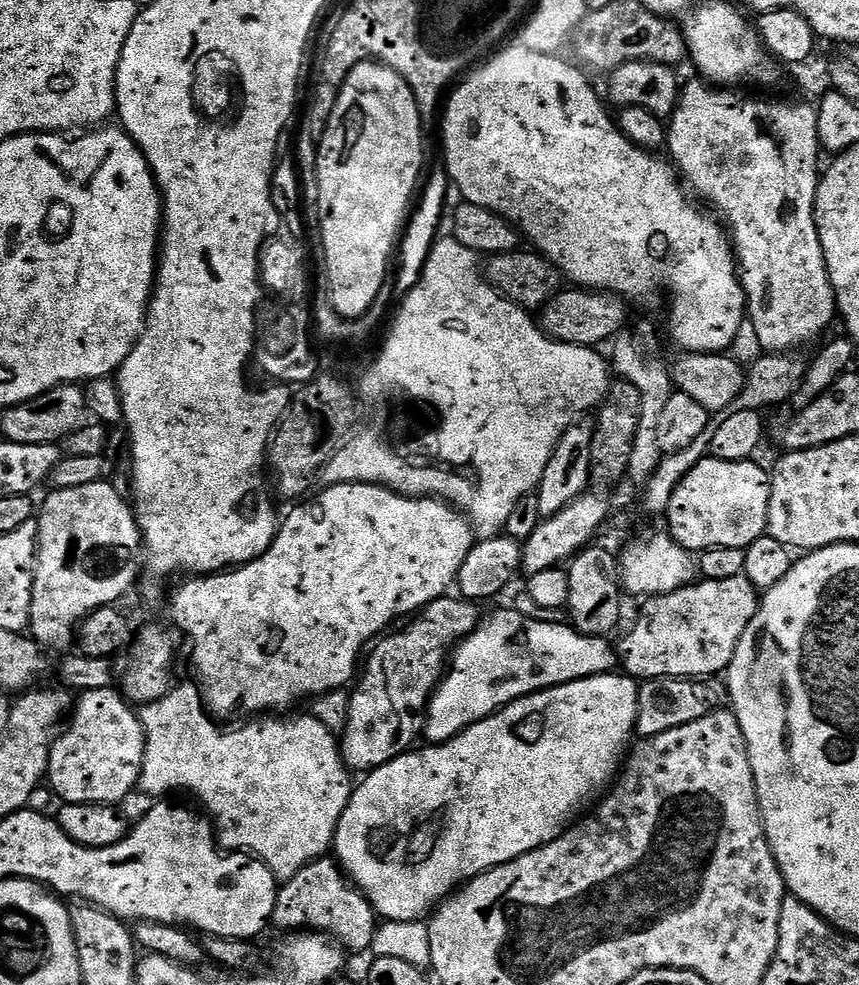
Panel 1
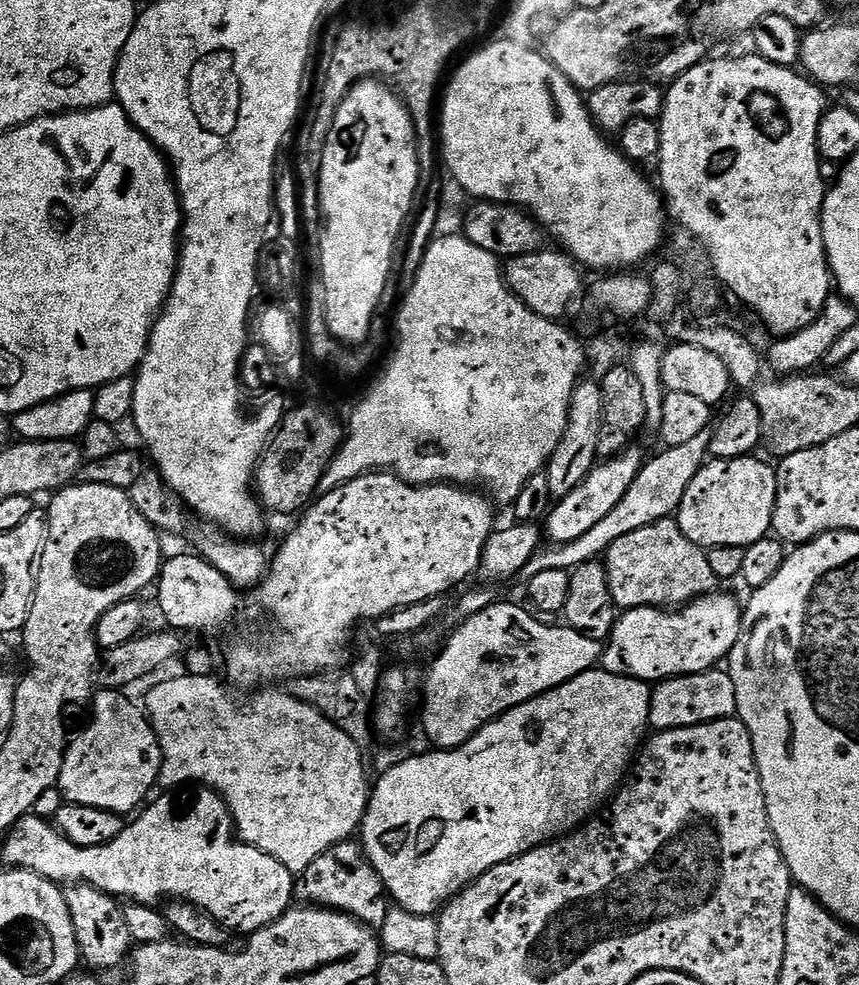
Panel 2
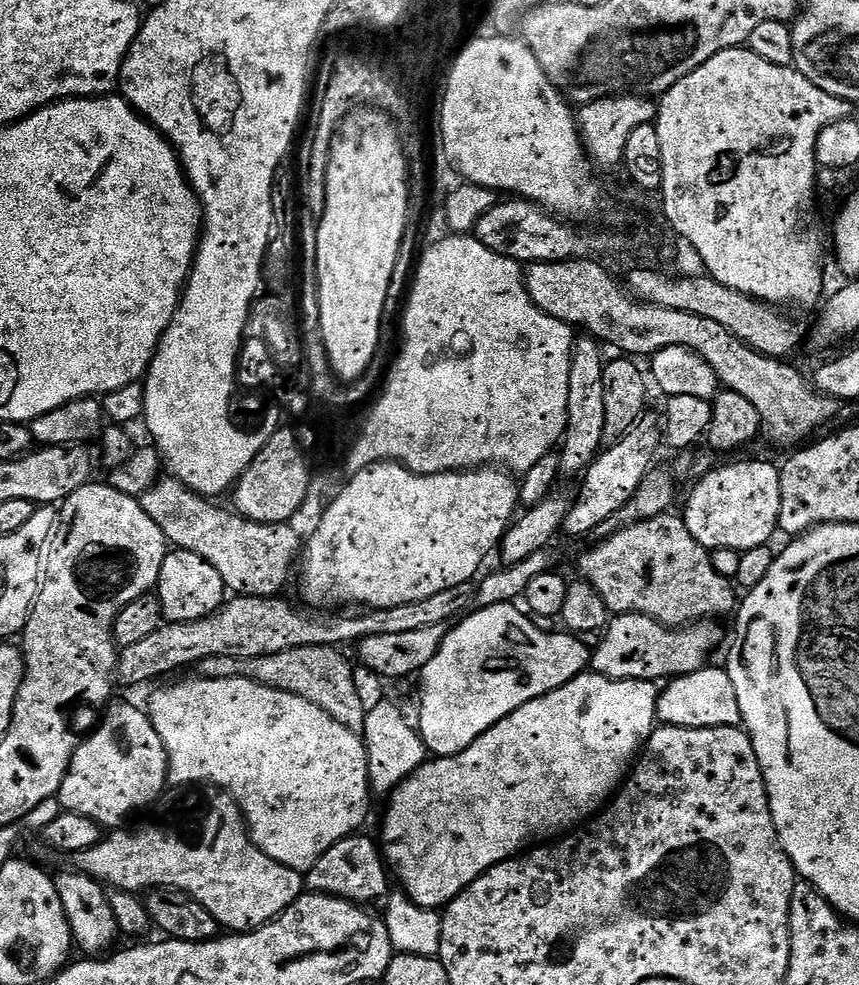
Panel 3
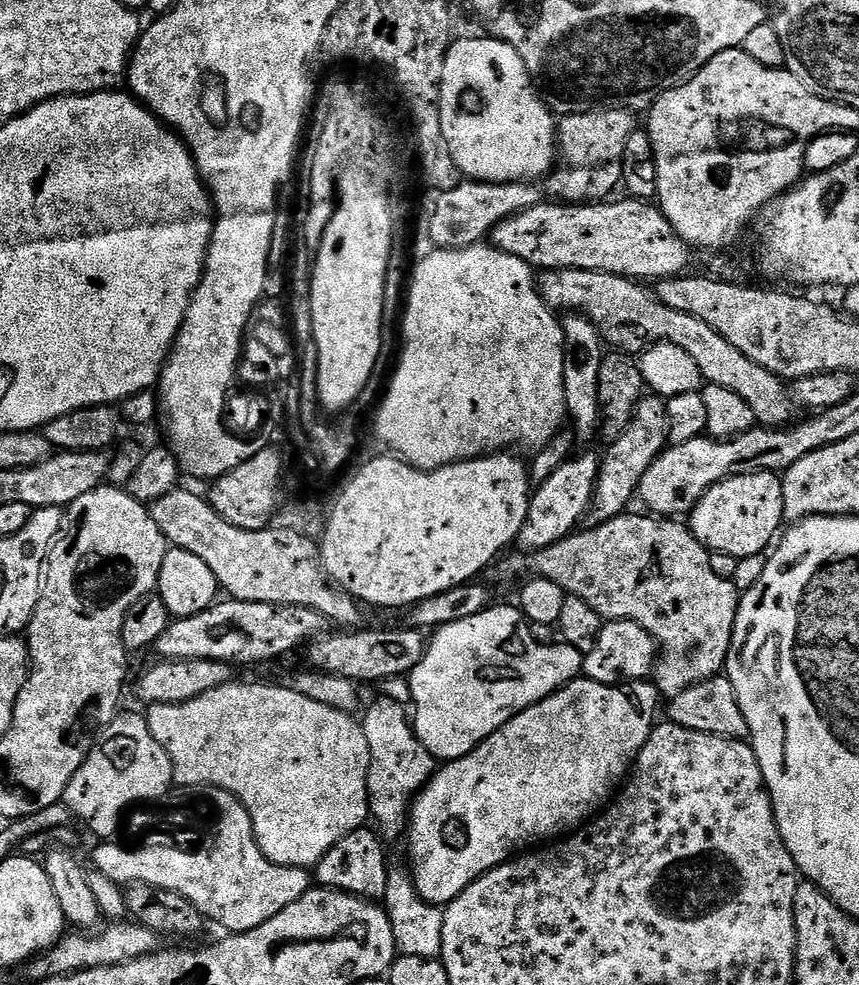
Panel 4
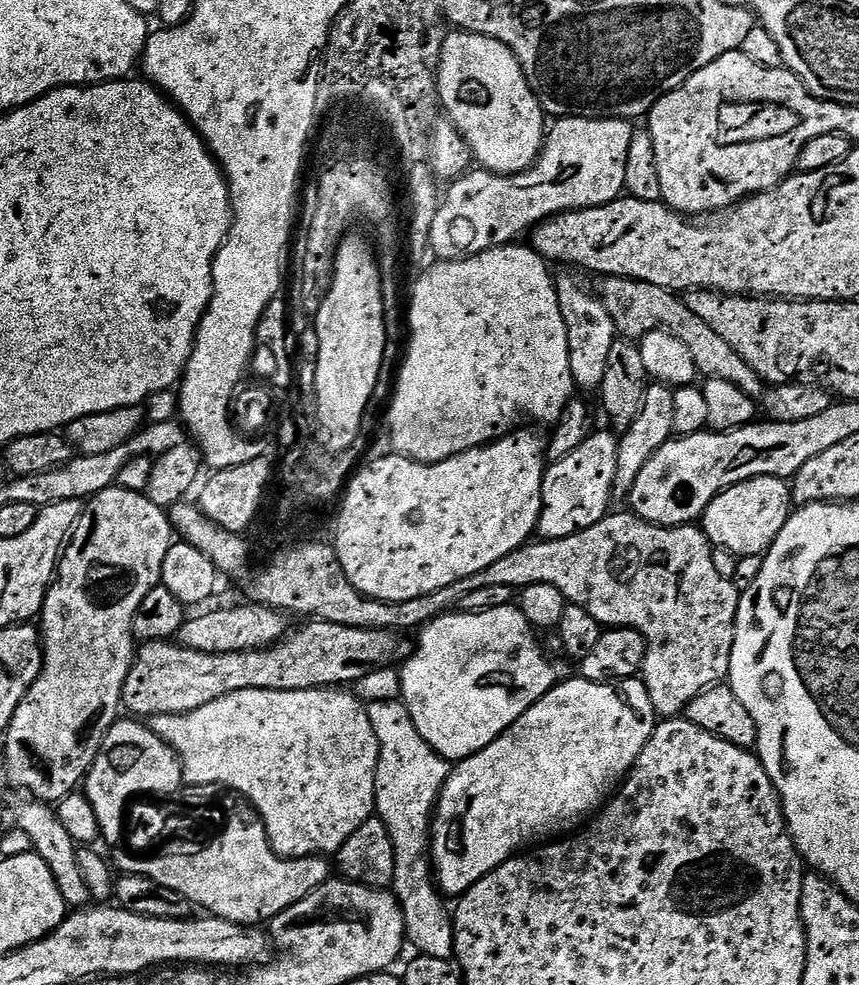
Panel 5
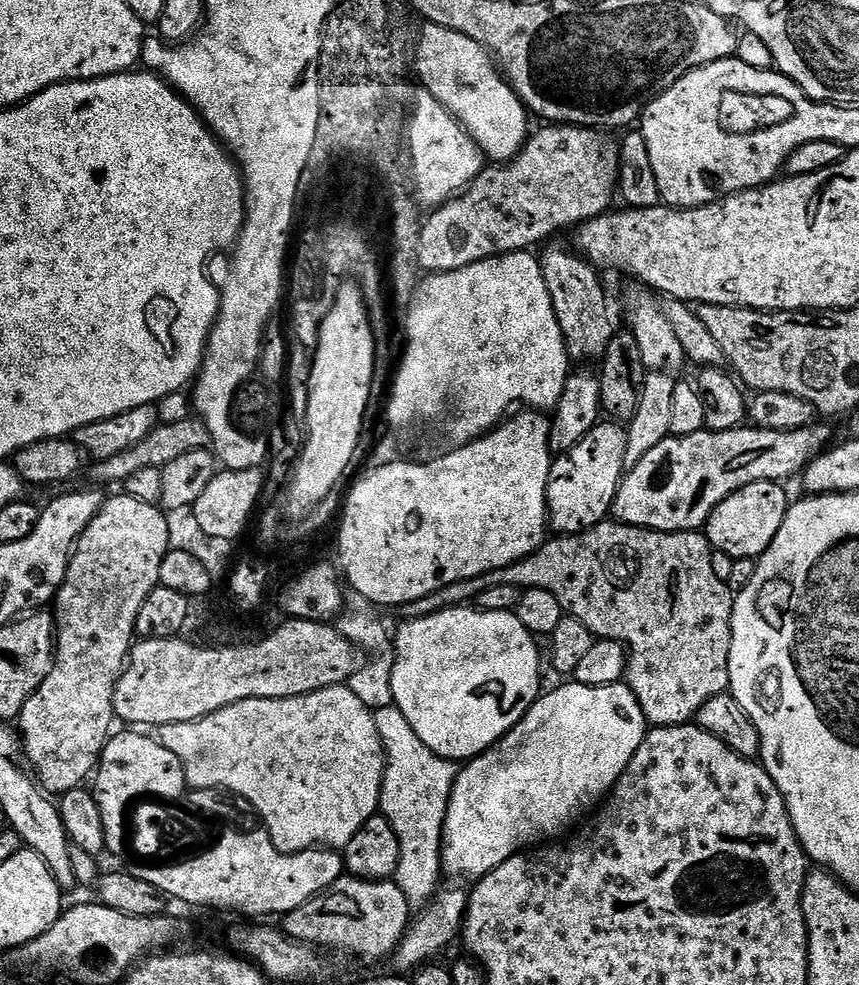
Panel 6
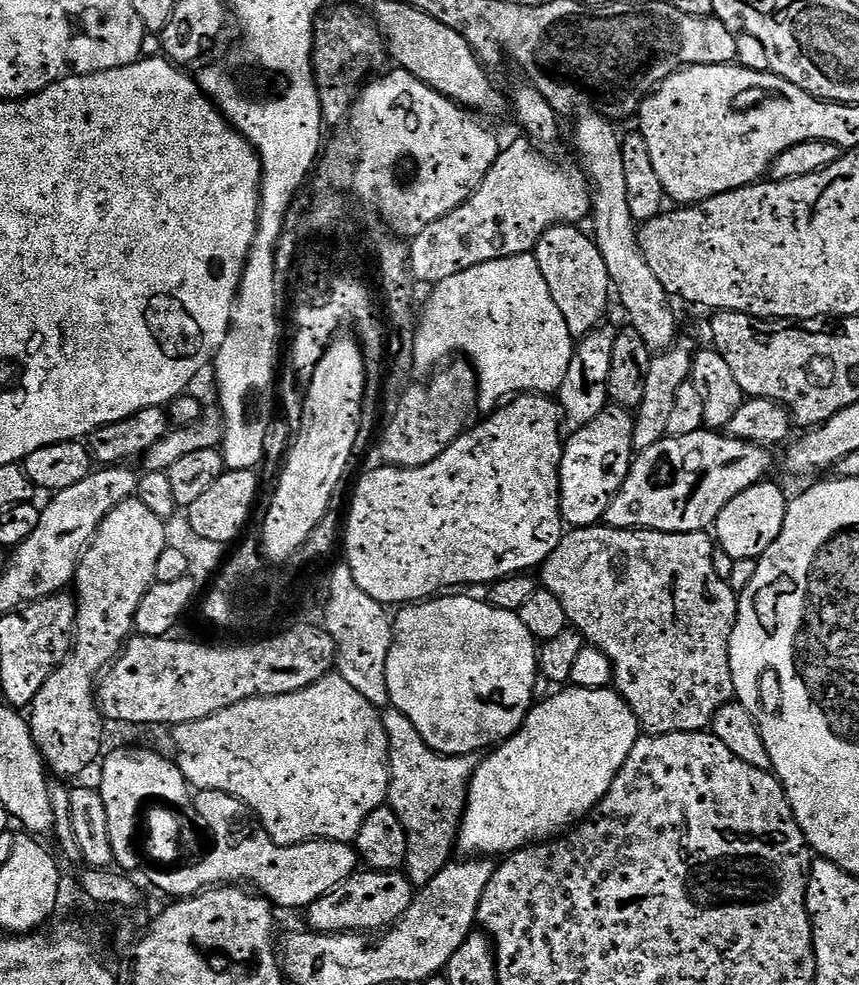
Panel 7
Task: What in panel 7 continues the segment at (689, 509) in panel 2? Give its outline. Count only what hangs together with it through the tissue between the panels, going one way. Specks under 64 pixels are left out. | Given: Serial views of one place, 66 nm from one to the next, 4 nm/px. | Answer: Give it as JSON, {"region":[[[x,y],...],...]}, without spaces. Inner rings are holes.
{"region":[[[761,482],[742,490],[742,494],[726,502],[722,514],[718,514],[714,525],[714,540],[719,548],[730,554],[730,558],[759,560],[762,553],[774,546],[778,534],[782,534],[790,500],[784,497],[778,485],[768,483]]]}

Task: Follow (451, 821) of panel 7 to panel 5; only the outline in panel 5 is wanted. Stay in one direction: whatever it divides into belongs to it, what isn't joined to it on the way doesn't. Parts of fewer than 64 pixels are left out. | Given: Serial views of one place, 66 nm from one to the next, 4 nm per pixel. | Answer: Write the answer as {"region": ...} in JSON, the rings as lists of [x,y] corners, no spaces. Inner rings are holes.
{"region":[[[403,700],[374,701],[367,705],[374,738],[380,743],[376,771],[375,819],[384,823],[394,846],[394,878],[390,891],[400,904],[404,935],[422,956],[452,960],[452,916],[445,897],[434,883],[430,865],[430,833],[436,801],[453,765],[437,754],[418,734]]]}

